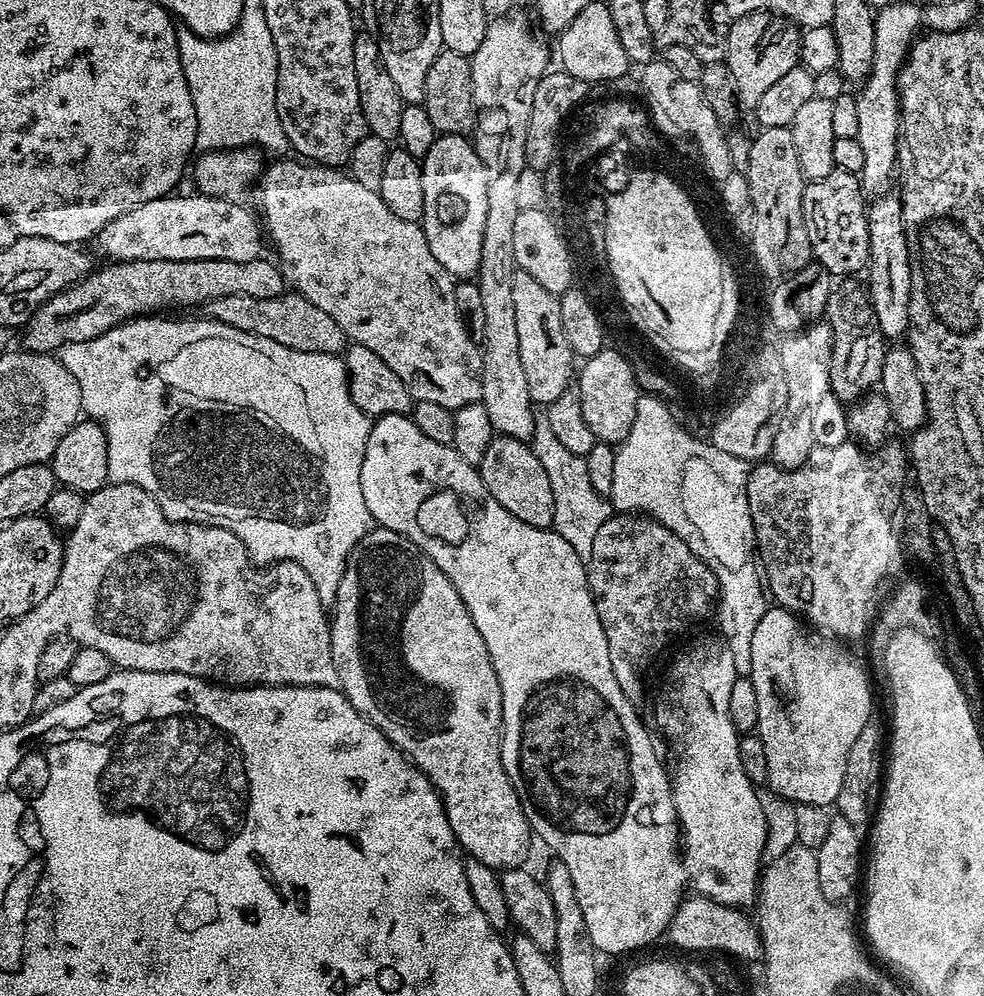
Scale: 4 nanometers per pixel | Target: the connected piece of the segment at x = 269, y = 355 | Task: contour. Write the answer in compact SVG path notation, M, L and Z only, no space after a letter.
M137 318L98 334L86 342L70 342L62 346L58 359L78 382L82 390L82 412L85 417L99 420L104 425L108 439L108 478L114 484L137 484L151 492L158 502L162 514L168 520L183 520L185 524L207 524L213 528L230 530L246 546L253 564L267 566L289 560L310 574L314 590L325 606L336 603L338 584L342 582L344 566L348 556L356 549L358 542L371 532L374 521L362 498L362 458L366 454L366 442L370 438L373 417L367 416L352 401L352 392L348 388L348 371L344 368L339 355L318 354L290 350L270 342L270 338L255 336L252 332L234 330L217 320L160 320L164 318Z

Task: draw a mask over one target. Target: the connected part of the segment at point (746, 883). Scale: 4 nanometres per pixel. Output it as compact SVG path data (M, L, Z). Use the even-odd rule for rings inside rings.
M720 638L700 640L692 644L668 668L668 681L656 700L656 724L676 747L676 769L671 769L672 801L682 833L682 859L687 883L693 893L709 896L723 904L728 892L758 892L758 877L762 872L762 857L767 848L766 814L762 798L742 770L739 758L741 737L734 722L730 722L730 686L738 679L735 654Z

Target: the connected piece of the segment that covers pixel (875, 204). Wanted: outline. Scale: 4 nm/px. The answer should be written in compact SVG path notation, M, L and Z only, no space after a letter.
M887 194L875 197L867 209L868 233L868 266L866 269L866 287L872 299L872 309L876 315L876 325L880 333L889 341L905 335L908 329L910 314L910 286L912 285L912 258L908 254L908 239L902 218L902 206L899 195Z

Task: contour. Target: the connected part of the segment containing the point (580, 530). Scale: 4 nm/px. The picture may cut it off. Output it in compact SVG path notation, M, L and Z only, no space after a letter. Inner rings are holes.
M537 415L530 443L538 462L542 462L542 470L546 470L546 478L550 478L550 490L554 490L552 528L562 538L566 538L566 542L570 542L574 554L578 554L580 560L587 562L594 550L594 538L602 522L613 516L614 509L591 485L584 457L570 454L570 450L566 450L566 446L562 446L562 442L558 442L558 437L550 431L547 415Z

